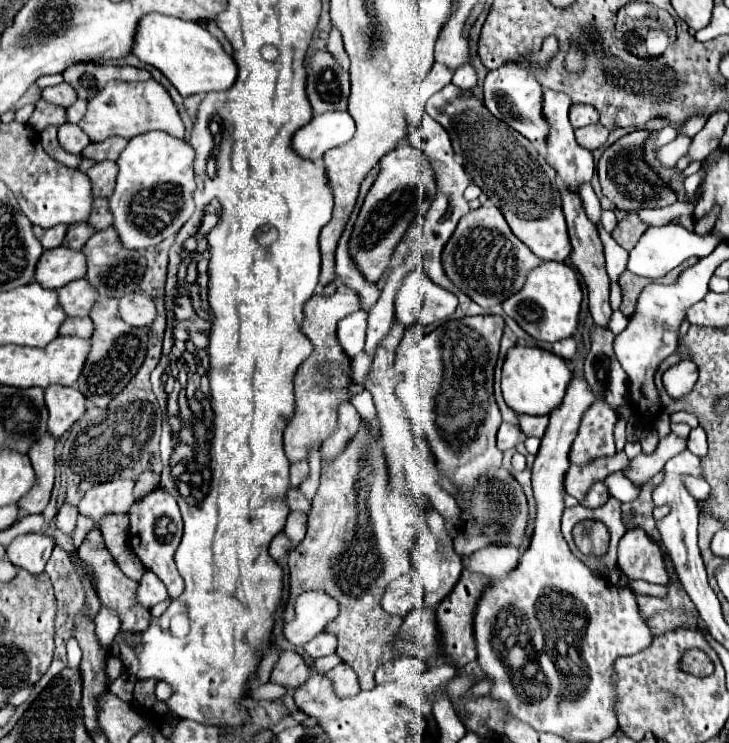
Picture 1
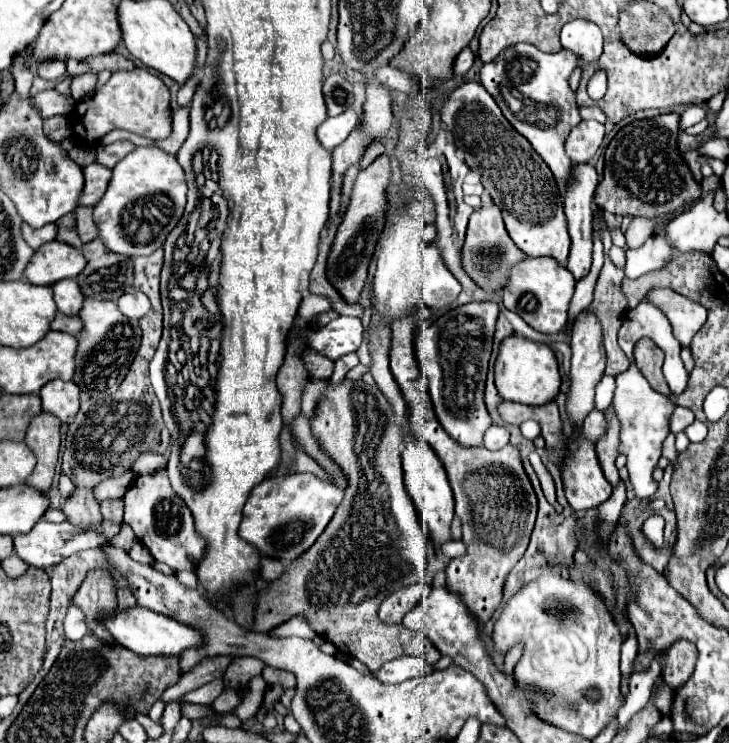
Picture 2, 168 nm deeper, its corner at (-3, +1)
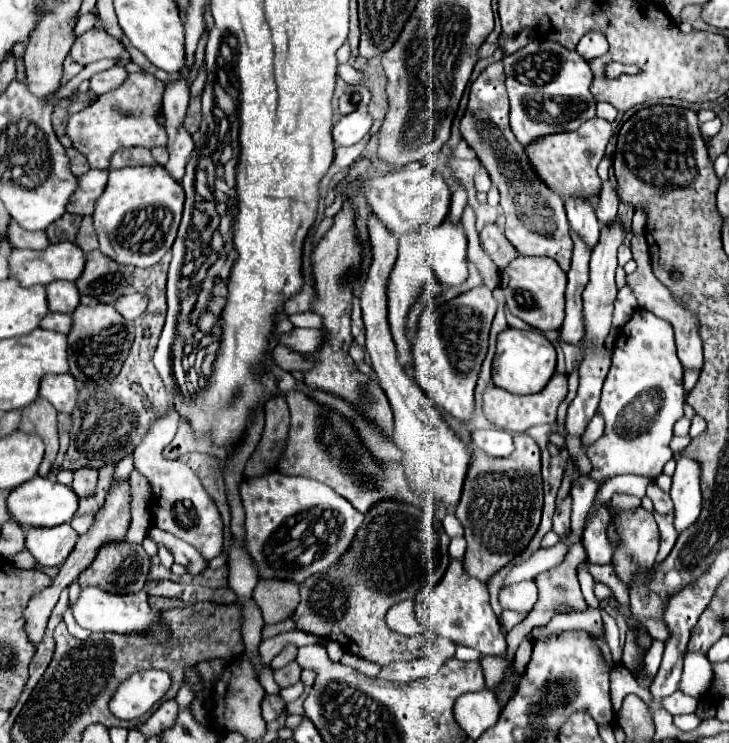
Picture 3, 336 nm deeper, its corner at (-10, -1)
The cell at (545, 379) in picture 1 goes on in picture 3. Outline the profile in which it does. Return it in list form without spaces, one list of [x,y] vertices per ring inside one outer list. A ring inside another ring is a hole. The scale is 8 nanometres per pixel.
[[[506,328],[498,334],[496,356],[492,364],[492,382],[514,394],[534,394],[546,386],[556,370],[556,350],[538,332]]]

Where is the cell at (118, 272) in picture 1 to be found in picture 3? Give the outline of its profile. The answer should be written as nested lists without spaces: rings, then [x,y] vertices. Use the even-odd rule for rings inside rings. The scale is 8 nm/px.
[[[94,250],[86,254],[84,272],[74,284],[80,294],[80,304],[114,304],[124,288],[132,284],[132,276],[124,266],[106,260],[102,252]]]

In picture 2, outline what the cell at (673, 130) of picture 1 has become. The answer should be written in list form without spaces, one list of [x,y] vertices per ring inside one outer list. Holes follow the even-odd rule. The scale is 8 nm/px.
[[[689,106],[689,108],[681,114],[681,130],[689,128],[689,126],[693,126],[693,124],[697,124],[697,122],[701,122],[701,120],[705,118],[705,114],[707,114],[707,110],[705,110],[703,106]]]

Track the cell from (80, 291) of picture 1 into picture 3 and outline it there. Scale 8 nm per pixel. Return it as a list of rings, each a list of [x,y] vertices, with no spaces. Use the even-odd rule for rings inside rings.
[[[50,282],[46,284],[46,300],[50,312],[70,314],[78,306],[78,290],[74,282]]]

